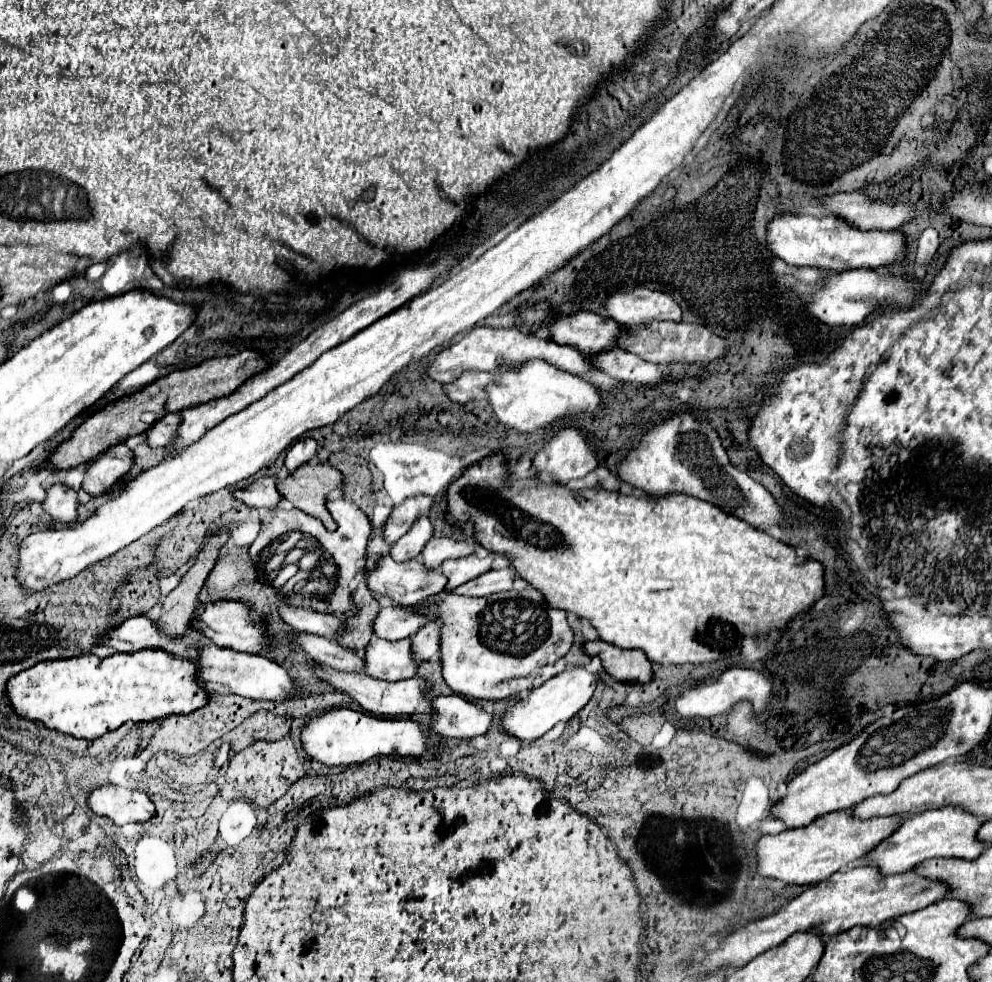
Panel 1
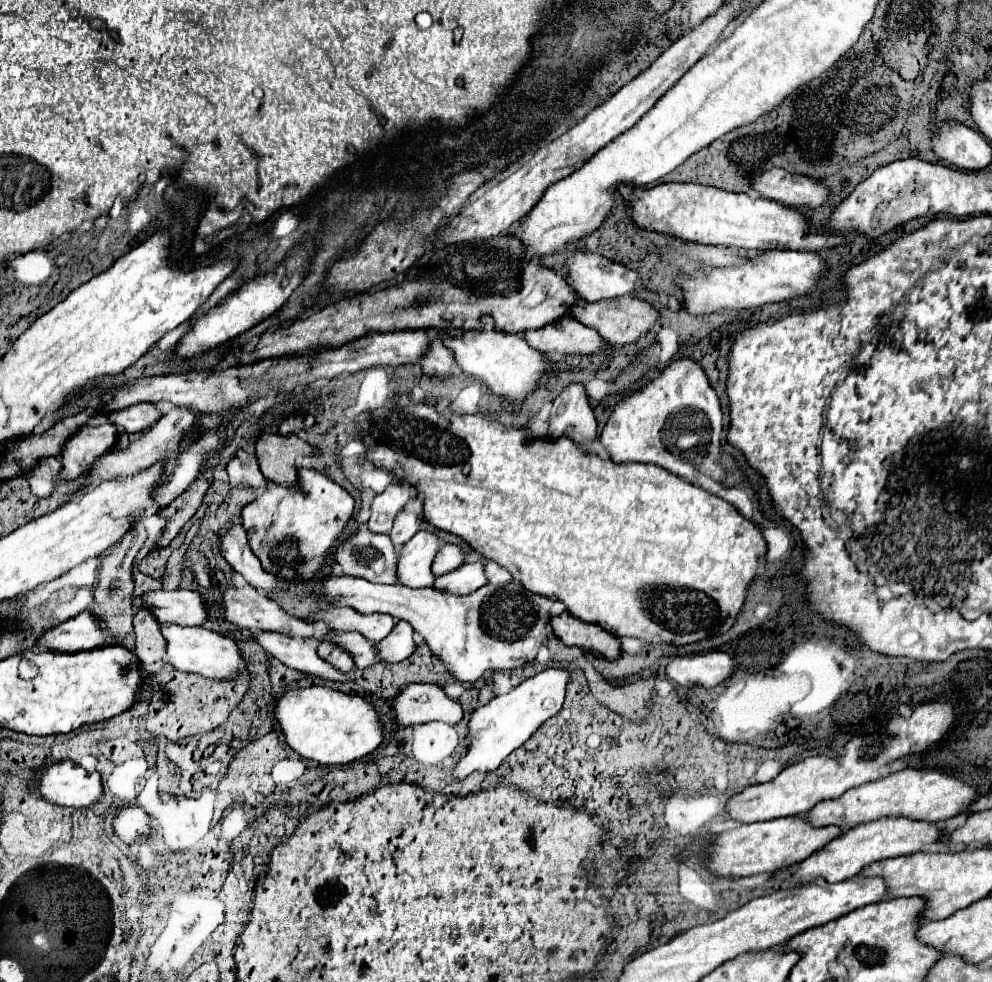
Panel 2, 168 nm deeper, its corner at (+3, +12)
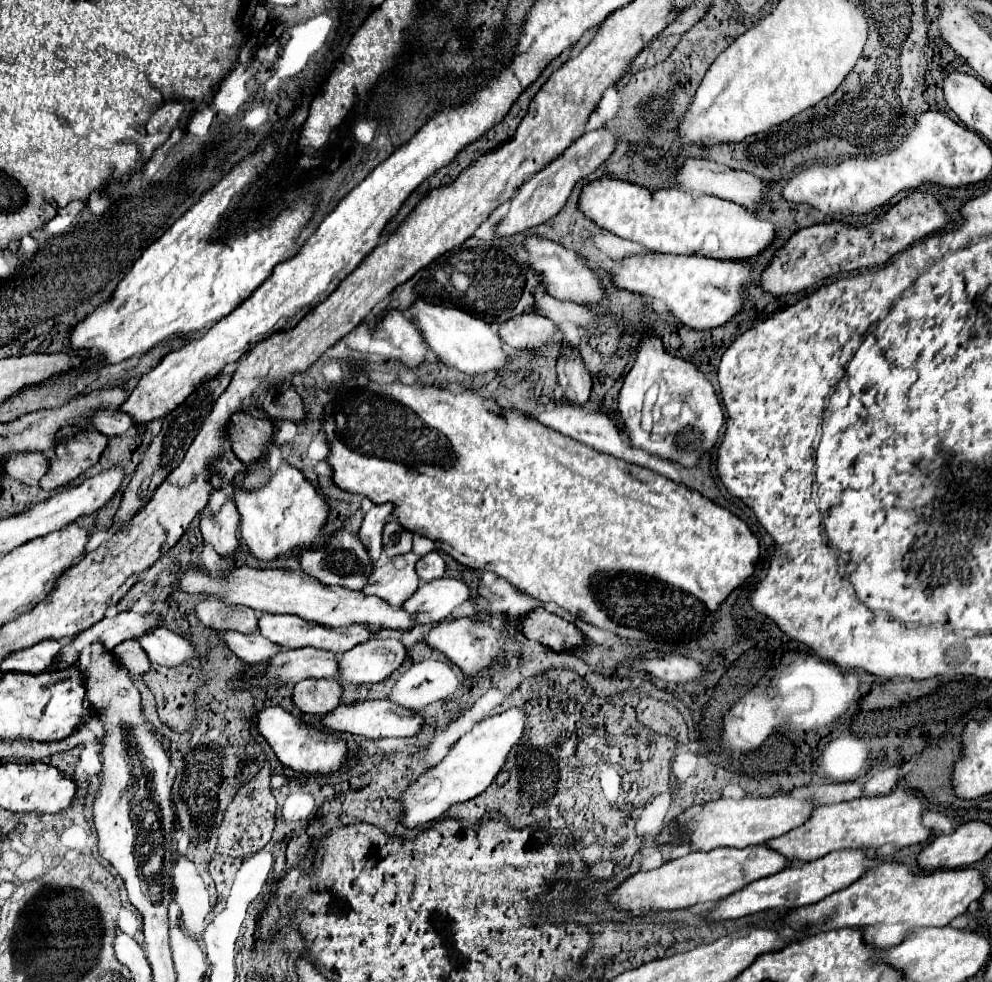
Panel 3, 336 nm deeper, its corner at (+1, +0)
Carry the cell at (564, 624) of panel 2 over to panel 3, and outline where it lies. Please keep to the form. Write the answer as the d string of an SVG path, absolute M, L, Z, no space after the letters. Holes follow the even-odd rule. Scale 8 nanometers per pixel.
M543 607L533 609L521 617L521 633L527 639L535 639L555 651L569 651L585 641L583 633L577 631L575 625L567 623L555 613L545 611Z

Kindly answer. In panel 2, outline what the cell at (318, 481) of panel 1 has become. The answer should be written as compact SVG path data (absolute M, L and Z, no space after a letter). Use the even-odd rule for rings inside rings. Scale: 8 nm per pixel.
M263 433L261 439L255 443L255 453L259 459L261 473L281 487L299 487L297 471L299 471L299 459L317 455L317 449L309 445L307 441L299 439L297 435L273 435Z

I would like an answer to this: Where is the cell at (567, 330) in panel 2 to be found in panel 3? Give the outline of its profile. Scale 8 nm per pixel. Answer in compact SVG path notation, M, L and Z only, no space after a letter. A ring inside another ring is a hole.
M517 315L509 323L501 323L497 329L501 341L513 349L535 349L545 343L553 343L557 337L557 327L547 317L541 315Z

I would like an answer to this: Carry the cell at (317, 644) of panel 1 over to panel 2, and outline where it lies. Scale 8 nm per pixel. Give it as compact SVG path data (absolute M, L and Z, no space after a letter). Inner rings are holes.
M245 585L241 589L227 589L223 595L223 605L225 605L225 615L231 623L235 623L241 629L249 629L249 631L275 631L275 633L287 633L293 637L301 637L301 639L311 639L313 637L313 625L307 623L305 619L293 617L287 611L283 611L277 601L269 599L263 593L257 593L253 587Z

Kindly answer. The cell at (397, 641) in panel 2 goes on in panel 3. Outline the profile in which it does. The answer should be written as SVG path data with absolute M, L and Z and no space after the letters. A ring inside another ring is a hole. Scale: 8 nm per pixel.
M369 639L345 653L341 659L341 685L379 683L405 659L405 647L397 639Z

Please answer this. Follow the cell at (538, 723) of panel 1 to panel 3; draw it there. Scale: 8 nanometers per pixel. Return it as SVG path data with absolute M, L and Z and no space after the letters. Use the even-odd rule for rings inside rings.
M509 709L501 715L487 717L473 725L471 731L467 731L443 757L437 765L433 765L429 771L421 773L399 797L403 815L399 817L399 823L405 829L415 829L417 825L425 825L431 821L437 821L445 811L449 811L451 805L465 803L479 793L483 793L499 773L499 769L505 763L507 753L511 747L521 739L525 729L525 711L523 709Z

